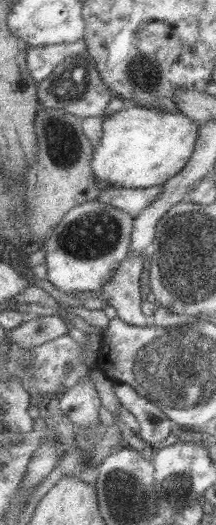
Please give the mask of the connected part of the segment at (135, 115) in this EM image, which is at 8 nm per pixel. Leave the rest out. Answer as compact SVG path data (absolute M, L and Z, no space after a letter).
M128 104L121 111L106 116L103 123L103 137L99 140L99 145L95 147L95 155L93 155L92 161L92 171L95 174L97 183L100 186L108 184L133 188L164 185L177 172L183 170L185 165L189 163L189 158L193 155L200 125L197 121L189 119L181 111L167 111L167 109L160 107L147 109L134 104Z

